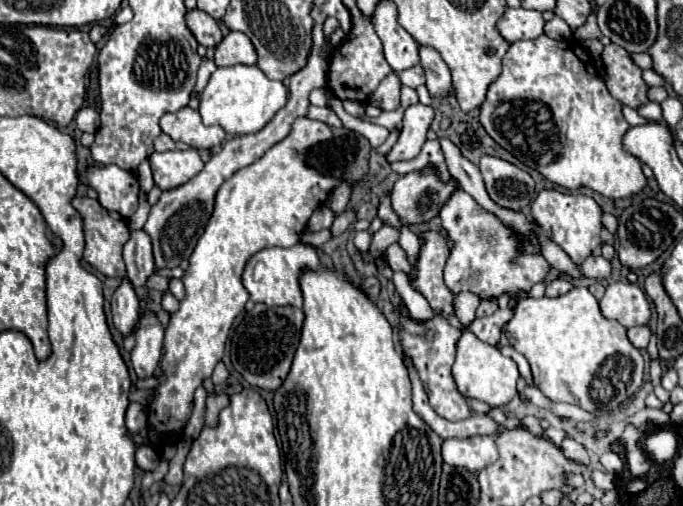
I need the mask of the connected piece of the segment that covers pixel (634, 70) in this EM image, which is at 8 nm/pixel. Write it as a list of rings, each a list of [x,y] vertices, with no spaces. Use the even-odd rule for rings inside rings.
[[[610,43],[602,51],[602,61],[608,77],[606,87],[612,97],[632,109],[648,103],[650,85],[642,79],[642,69],[632,61],[630,53]]]

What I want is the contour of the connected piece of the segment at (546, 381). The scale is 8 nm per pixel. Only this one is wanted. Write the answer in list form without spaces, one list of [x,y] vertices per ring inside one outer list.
[[[574,287],[572,291],[560,297],[544,295],[540,299],[534,297],[522,299],[516,307],[514,317],[506,325],[506,337],[510,345],[528,359],[534,383],[552,401],[574,403],[590,413],[608,413],[620,409],[642,387],[644,375],[642,353],[628,341],[626,329],[618,321],[606,319],[600,313],[596,297],[586,287]]]

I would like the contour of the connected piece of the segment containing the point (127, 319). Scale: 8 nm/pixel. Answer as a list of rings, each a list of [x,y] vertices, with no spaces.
[[[124,277],[118,289],[114,291],[110,305],[112,305],[112,319],[114,319],[116,329],[122,335],[128,335],[132,331],[132,325],[138,319],[138,309],[140,309],[140,303],[136,299],[134,287],[128,277]]]

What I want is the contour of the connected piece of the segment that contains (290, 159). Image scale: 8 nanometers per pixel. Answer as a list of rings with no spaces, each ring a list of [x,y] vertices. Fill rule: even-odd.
[[[300,117],[294,121],[292,131],[286,139],[282,139],[272,149],[268,149],[256,163],[236,171],[218,189],[212,217],[206,225],[202,237],[198,239],[198,245],[190,257],[190,265],[186,269],[186,275],[182,277],[182,283],[186,287],[186,299],[182,299],[180,309],[170,315],[170,323],[168,323],[168,329],[164,335],[164,357],[160,361],[160,367],[166,373],[166,383],[156,387],[156,397],[150,403],[150,417],[148,417],[148,423],[158,433],[168,435],[168,437],[164,437],[164,441],[172,443],[176,439],[176,435],[172,435],[172,433],[178,433],[186,425],[190,411],[192,411],[194,389],[198,385],[202,385],[204,377],[212,375],[214,365],[222,359],[228,331],[230,331],[234,319],[238,317],[238,313],[244,309],[246,301],[250,299],[246,287],[242,285],[242,273],[244,273],[248,259],[256,251],[262,251],[266,247],[292,247],[292,245],[296,245],[300,241],[300,235],[302,235],[310,215],[314,213],[314,209],[320,207],[324,195],[328,195],[340,183],[340,177],[330,175],[330,173],[322,173],[322,171],[310,167],[306,161],[310,149],[316,143],[330,141],[332,137],[334,135],[332,135],[330,125],[326,125],[322,121],[308,119],[308,117]]]

